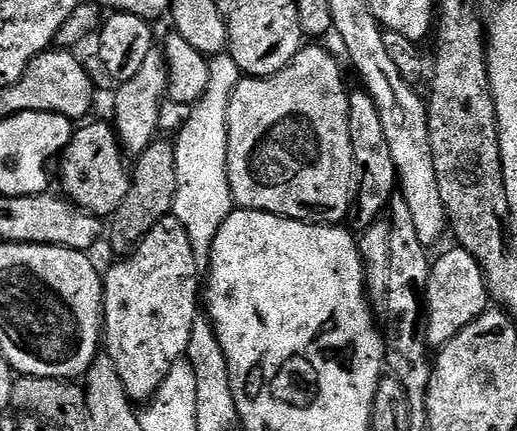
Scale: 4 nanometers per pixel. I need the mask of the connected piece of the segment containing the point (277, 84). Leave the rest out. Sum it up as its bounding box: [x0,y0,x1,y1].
[227,46,357,226]

